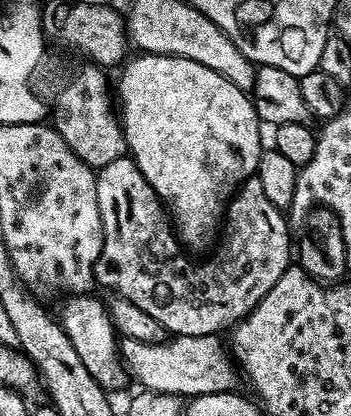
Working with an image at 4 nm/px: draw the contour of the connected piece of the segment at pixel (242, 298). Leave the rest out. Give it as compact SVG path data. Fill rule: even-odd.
M124 157L109 161L109 165L98 168L97 209L101 209L103 226L103 248L99 259L93 265L93 279L96 284L108 287L120 299L133 301L137 309L145 309L149 317L161 321L163 328L172 336L219 335L247 318L255 306L277 285L281 273L285 273L293 259L293 239L287 232L288 220L280 208L265 197L265 189L258 177L246 179L227 205L227 213L221 228L221 238L214 248L208 263L190 263L186 254L179 255L181 244L175 237L173 224L159 195L145 181L135 160Z

